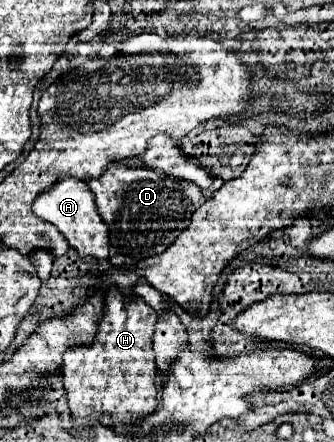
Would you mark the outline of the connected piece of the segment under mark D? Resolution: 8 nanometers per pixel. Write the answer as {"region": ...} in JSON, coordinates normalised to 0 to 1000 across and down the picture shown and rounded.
{"region":[[[332,367],[296,403],[266,403],[260,416],[284,439],[296,489],[326,511],[332,557],[398,588],[482,575],[566,511],[572,484],[602,466],[590,462],[572,480],[560,480],[548,457],[566,457],[560,448],[578,452],[578,439],[608,439],[608,430],[572,412],[446,380],[386,380],[356,367]]]}

